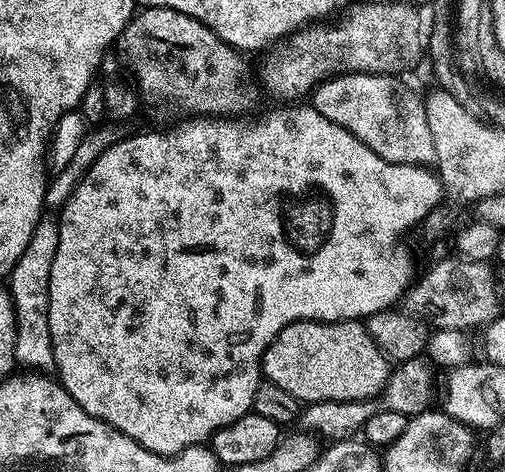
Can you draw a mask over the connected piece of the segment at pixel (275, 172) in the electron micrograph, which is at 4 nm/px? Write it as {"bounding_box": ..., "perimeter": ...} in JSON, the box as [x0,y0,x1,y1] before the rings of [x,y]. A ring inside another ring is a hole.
{"bounding_box":[47,102,439,456],"perimeter":[[[297,102],[292,106],[277,107],[281,108],[267,113],[262,120],[251,121],[250,124],[245,118],[189,118],[181,122],[178,128],[169,128],[166,132],[141,132],[138,136],[126,135],[118,144],[112,144],[87,169],[85,176],[70,194],[68,202],[60,209],[59,250],[55,250],[55,262],[51,262],[51,286],[49,287],[49,309],[47,310],[47,326],[51,330],[53,368],[56,379],[65,387],[67,394],[71,394],[71,398],[75,398],[75,402],[79,402],[79,406],[83,406],[83,410],[87,410],[87,414],[103,421],[104,424],[109,424],[123,434],[127,434],[127,438],[131,438],[139,446],[160,456],[176,456],[178,452],[188,448],[204,445],[213,433],[218,432],[223,426],[243,418],[251,411],[255,390],[259,383],[257,371],[261,363],[261,355],[265,353],[269,343],[288,324],[294,324],[296,320],[318,320],[324,324],[333,324],[337,320],[368,318],[371,314],[383,311],[384,308],[393,308],[396,300],[398,303],[414,283],[413,264],[409,261],[407,253],[397,252],[397,243],[400,242],[401,235],[408,228],[413,228],[417,224],[417,214],[413,210],[425,210],[428,208],[429,202],[436,200],[437,192],[439,193],[439,177],[436,171],[419,164],[392,164],[379,158],[379,154],[375,154],[375,150],[371,150],[366,144],[359,142],[359,138],[355,138],[355,134],[351,134],[347,130],[343,130],[343,126],[323,118],[323,114],[319,114],[319,110],[315,110],[308,103]]]}

